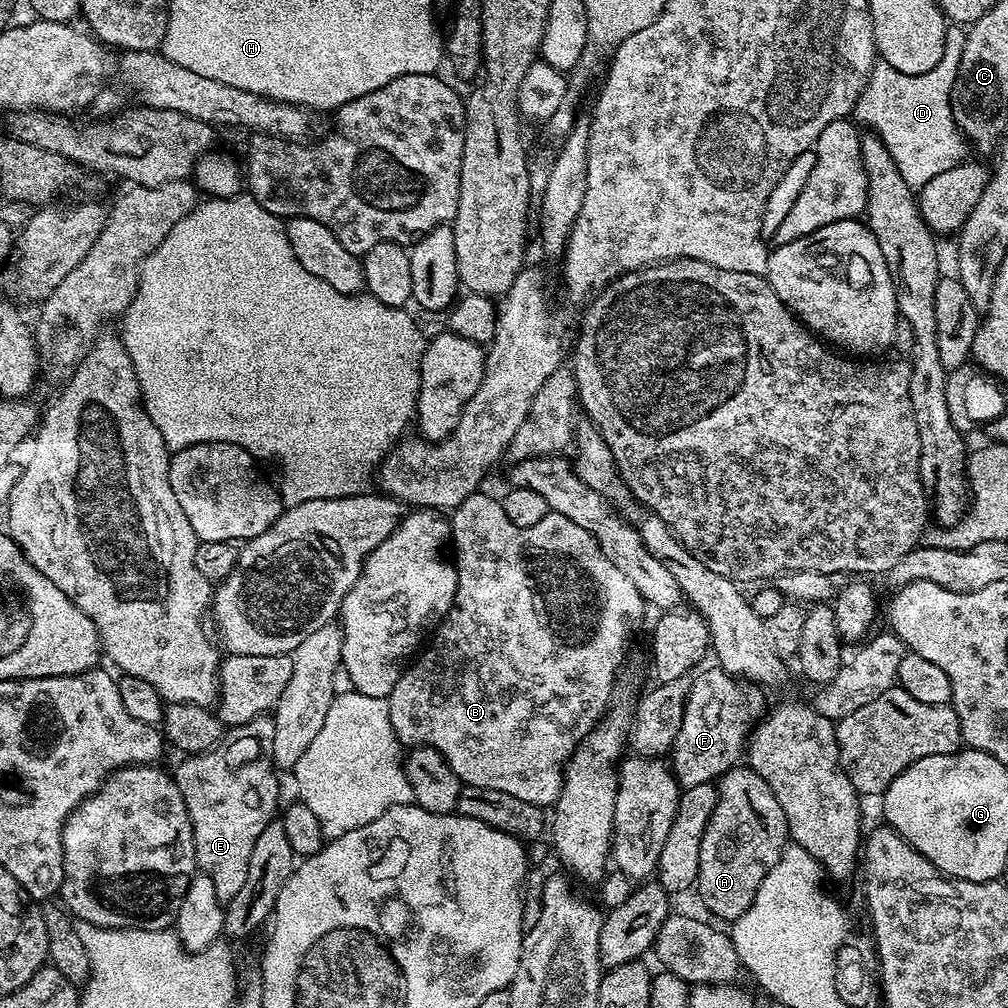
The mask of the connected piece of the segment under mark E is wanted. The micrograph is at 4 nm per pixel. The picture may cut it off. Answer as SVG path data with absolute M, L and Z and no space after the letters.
M271 715L259 716L237 728L228 728L216 747L200 755L189 755L174 768L176 785L186 802L194 830L196 867L210 878L210 882L214 882L214 890L222 902L232 900L234 894L242 890L246 882L246 870L250 866L250 854L254 854L254 842L258 842L258 834L262 834L262 830L266 830L268 823L277 815L280 784L276 781L277 773L271 761L275 729L276 721Z

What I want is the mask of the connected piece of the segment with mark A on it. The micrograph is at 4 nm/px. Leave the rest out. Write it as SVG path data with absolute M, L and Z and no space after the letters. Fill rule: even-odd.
M737 765L717 781L714 814L699 847L696 894L716 917L734 922L753 904L766 874L789 841L788 823L769 784L752 768Z

